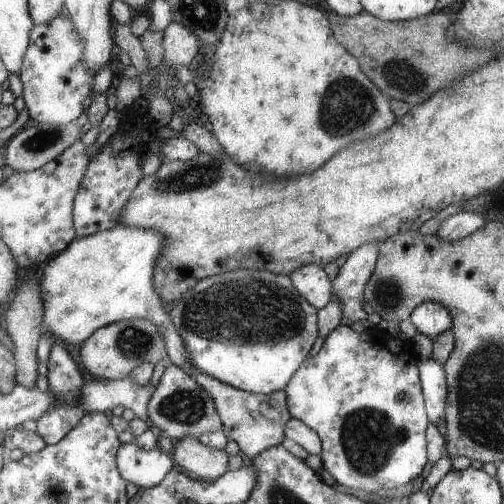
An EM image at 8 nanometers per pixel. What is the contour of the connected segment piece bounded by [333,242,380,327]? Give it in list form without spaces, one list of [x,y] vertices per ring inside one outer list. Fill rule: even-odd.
[[[371,242],[353,250],[348,255],[344,265],[334,278],[334,292],[341,303],[340,325],[366,320],[368,314],[364,312],[364,286],[373,276],[373,270],[380,256],[380,243]]]

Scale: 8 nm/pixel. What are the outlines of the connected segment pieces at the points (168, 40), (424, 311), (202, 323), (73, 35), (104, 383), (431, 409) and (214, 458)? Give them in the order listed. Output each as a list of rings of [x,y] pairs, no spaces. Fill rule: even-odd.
[[[170,23],[163,31],[163,60],[171,68],[188,66],[202,47],[199,38],[188,27],[178,23]]]
[[[434,301],[422,302],[409,319],[417,326],[417,332],[431,339],[453,328],[452,313],[442,303]]]
[[[232,270],[230,274],[222,273],[213,277],[202,279],[193,289],[190,289],[178,302],[172,305],[170,314],[173,318],[174,326],[178,334],[182,337],[185,350],[189,352],[191,358],[189,363],[193,366],[193,371],[204,372],[204,374],[217,378],[226,384],[239,388],[250,393],[270,394],[277,390],[285,389],[290,380],[296,376],[296,372],[302,364],[308,360],[307,356],[319,336],[318,328],[319,310],[311,304],[293,285],[293,279],[289,275],[276,276],[272,272],[254,272],[254,270]]]
[[[70,17],[33,25],[29,34],[29,48],[20,72],[23,82],[25,108],[36,123],[65,125],[84,112],[82,100],[92,90],[92,73],[86,64],[85,42]]]
[[[129,376],[123,379],[96,379],[83,383],[77,403],[85,412],[105,413],[115,406],[130,408],[136,417],[149,422],[148,404],[151,397],[150,383],[142,386]]]
[[[432,358],[421,364],[421,385],[424,387],[425,407],[429,422],[437,425],[445,417],[449,385],[445,377],[445,365]]]
[[[188,437],[176,441],[173,457],[177,466],[184,472],[194,472],[198,478],[207,481],[216,481],[218,477],[228,472],[228,460],[226,451],[210,449],[200,438]]]

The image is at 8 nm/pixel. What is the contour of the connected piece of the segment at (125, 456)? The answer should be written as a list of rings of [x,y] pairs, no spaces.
[[[135,442],[121,443],[117,452],[117,466],[126,482],[134,482],[139,488],[156,486],[174,468],[172,458],[157,447],[144,450]]]

